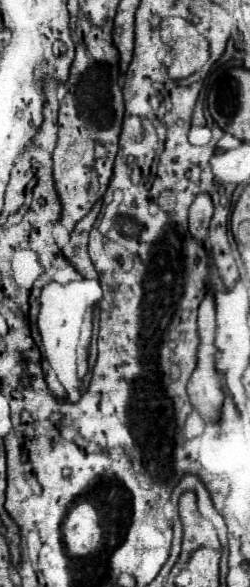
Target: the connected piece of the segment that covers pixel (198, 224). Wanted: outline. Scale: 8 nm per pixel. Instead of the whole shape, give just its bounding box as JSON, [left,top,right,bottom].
[188,193,214,241]

